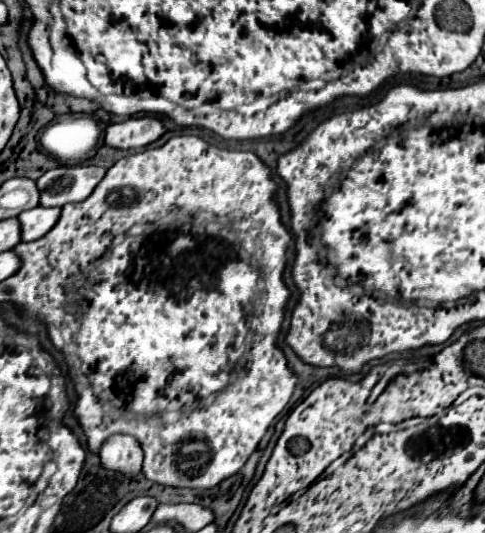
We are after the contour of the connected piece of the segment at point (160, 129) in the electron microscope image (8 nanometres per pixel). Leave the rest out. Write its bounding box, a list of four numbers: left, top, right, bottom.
[105,117,165,149]

